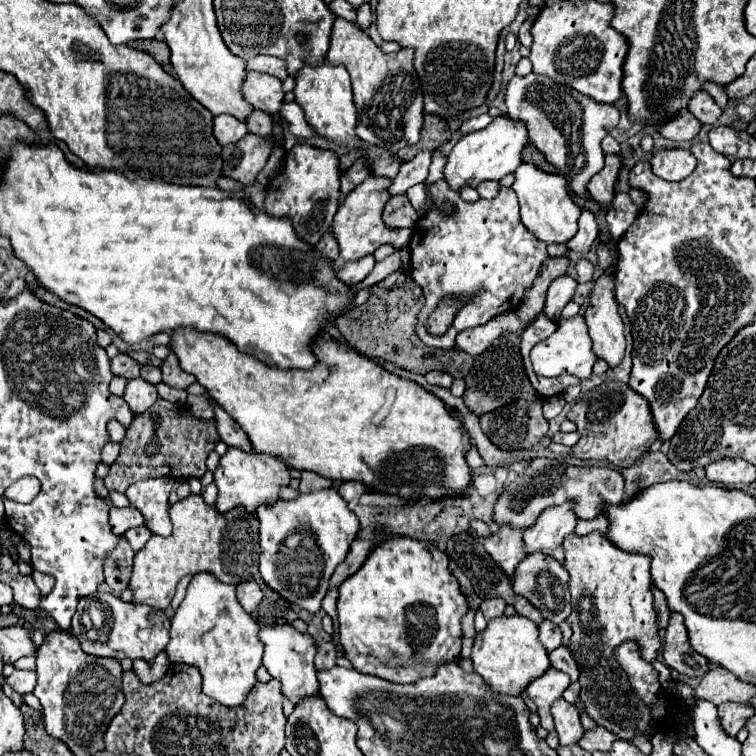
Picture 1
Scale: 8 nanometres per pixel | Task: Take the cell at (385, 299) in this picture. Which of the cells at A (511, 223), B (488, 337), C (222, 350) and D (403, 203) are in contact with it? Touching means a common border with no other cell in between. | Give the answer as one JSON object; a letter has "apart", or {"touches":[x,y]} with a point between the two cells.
{"A":{"touches":[418,313]},"B":{"touches":[464,351]},"C":{"touches":[367,356]},"D":"apart"}

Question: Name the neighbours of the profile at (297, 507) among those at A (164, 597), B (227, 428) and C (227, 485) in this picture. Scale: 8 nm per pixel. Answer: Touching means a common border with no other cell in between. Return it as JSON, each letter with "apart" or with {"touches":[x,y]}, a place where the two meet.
{"A":{"touches":[258,541]},"B":"apart","C":{"touches":[266,505]}}

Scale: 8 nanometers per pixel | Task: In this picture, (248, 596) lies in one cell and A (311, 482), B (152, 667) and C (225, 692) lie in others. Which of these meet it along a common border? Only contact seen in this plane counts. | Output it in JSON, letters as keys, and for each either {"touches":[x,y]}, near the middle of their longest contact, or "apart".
{"A":"apart","B":"apart","C":{"touches":[240,603]}}

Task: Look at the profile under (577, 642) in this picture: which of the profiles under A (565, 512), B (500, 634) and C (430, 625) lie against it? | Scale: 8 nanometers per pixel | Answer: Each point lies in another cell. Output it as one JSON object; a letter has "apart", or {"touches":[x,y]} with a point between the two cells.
{"A":{"touches":[565,536]},"B":"apart","C":"apart"}

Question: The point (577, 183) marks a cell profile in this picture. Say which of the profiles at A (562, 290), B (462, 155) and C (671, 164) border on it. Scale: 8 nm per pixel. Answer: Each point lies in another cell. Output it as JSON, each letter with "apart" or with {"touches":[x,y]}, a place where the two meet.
{"A":"apart","B":{"touches":[521,123]},"C":"apart"}

